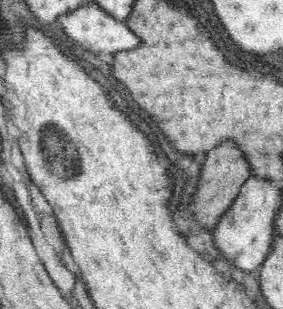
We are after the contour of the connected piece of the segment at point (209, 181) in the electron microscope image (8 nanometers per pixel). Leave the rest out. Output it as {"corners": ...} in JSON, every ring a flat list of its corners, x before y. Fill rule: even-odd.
{"corners":[[225,140,210,151,208,158,204,160,204,172,202,182,198,188,198,194,194,196,194,210,198,214,198,220,205,227,218,226,219,219,230,210,231,203,238,196,240,188,248,178,252,176,250,164,246,162,246,153,234,140]]}

